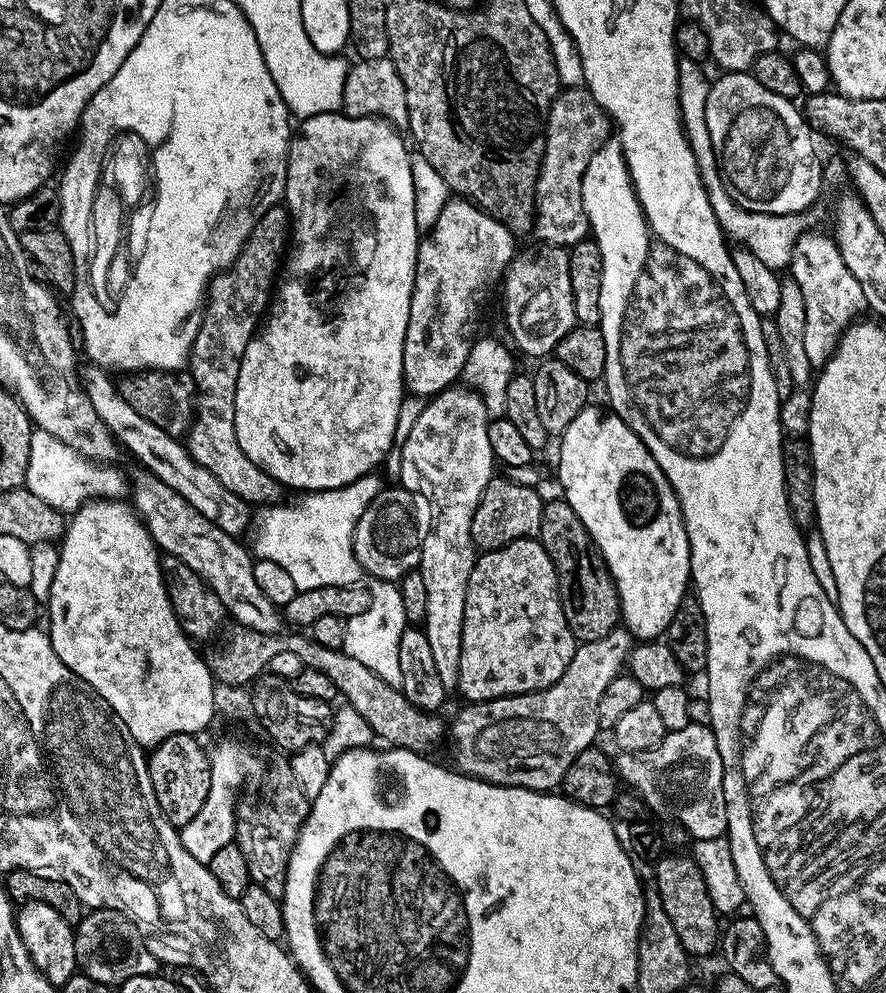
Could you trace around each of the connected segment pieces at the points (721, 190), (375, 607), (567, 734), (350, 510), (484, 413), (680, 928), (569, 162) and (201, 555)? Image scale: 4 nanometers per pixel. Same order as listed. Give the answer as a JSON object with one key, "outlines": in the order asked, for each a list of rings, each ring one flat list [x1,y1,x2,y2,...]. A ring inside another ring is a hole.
{"outlines":[[[681,57,679,62,679,104,681,120,688,136,688,142,694,150,695,160,699,164,700,177,708,197,712,200,712,209,718,218,719,226,725,235,737,245,760,258,766,266,775,272,787,269,791,265,793,250,796,242,805,232,815,227,815,211,795,212,794,214,772,215,761,212,746,211,744,208,729,201,725,190,720,164,710,139,710,132,706,125,706,100,709,98,711,81,706,78,703,68,697,61]],[[376,582,371,585,372,601,362,614,347,617,346,642,343,651,348,652,362,666,374,670,390,686,400,687,402,670,398,666,398,642,402,638,408,619,402,606,402,594,399,587,392,582]],[[618,626,610,630,606,638,581,643,577,647,574,658,570,658,570,666,566,666,562,678,558,678,558,682,554,682,550,687,517,696,503,696,497,700,465,703,463,705,465,708,457,714,456,721,453,724,451,721,450,724,450,740,452,736,453,742,456,743,454,758,464,758,468,762,466,764,468,772,474,768,476,756,468,756,468,754,472,754,472,750,476,748,474,746,478,740,476,736,480,730,480,722,484,724,484,720,500,722,500,720,510,720,510,716,526,716,526,720,530,718,548,720,560,728,560,738,562,738,562,744,558,744,552,750,554,756,534,756,534,760,528,758,528,762,524,760,520,762,520,766,516,764,516,760,508,760,506,764,510,764,512,770,516,766,516,772,480,772,476,779,487,780,490,784,505,784,507,788,531,788,533,792,548,792,555,789,552,787,555,784,557,787,563,781,566,770,570,770,574,758,578,758,582,750,593,747,597,743,596,732,601,731,598,722,598,702,606,691,606,686,610,686,610,682,614,682,614,678,625,671,633,647,632,633,627,628]],[[369,474,341,488,301,495,300,504,277,502,265,507,255,517,256,544,261,557,268,552,288,552,288,560,338,560,340,581,354,584,361,579,362,569,352,549,354,530,370,502,379,494,382,481]],[[453,386,431,397,425,403,422,414,418,414,418,422,414,422,408,439,399,445,404,460,420,475,422,483,428,487,428,496,436,507,432,516,432,532,423,533,424,545,420,551,422,582,426,582,426,614,422,627,426,639,430,641,430,651,434,658,434,667,442,677,445,690,456,688,458,670,462,662,462,618,466,610,466,586,470,582,470,570,476,565,478,549,472,542,470,522,474,518,474,510,478,510,478,502,482,498,482,490,494,478,492,464,494,457,490,450,490,434,488,433,489,414,484,399,467,386]],[[665,854,655,861,654,868,654,887,660,892,666,914,670,914,670,922,674,922,674,930,689,957,708,956,712,951,715,953,722,939,721,917,714,902,710,902,706,882,702,882,702,870,698,870,696,861,688,854]],[[565,87,548,111,544,157,536,183,534,236,548,244,571,246,589,235,588,215,582,196,582,180,590,158,609,139,614,124,594,102,587,87]],[[140,474,136,484,134,480,130,500,136,509,137,516,148,527,148,533,152,535,152,540,157,549,164,554,169,552,167,555,171,559,180,560,190,570,194,570,194,574,201,576,205,586,222,602,225,613,231,619,233,616,239,627,258,630,259,632,279,633,281,631,281,609,272,604,270,598,266,598,266,594,262,594,262,590,258,590,258,582,254,582,254,570,252,569,254,556,251,556,240,545,241,541,237,537,218,530,218,526,214,526,214,522,210,522,202,514,198,514,198,510,194,510,194,506,190,506,190,502,186,502,186,498,182,498,182,494,178,494,170,486,166,486,166,482,162,482,157,476]]]}

